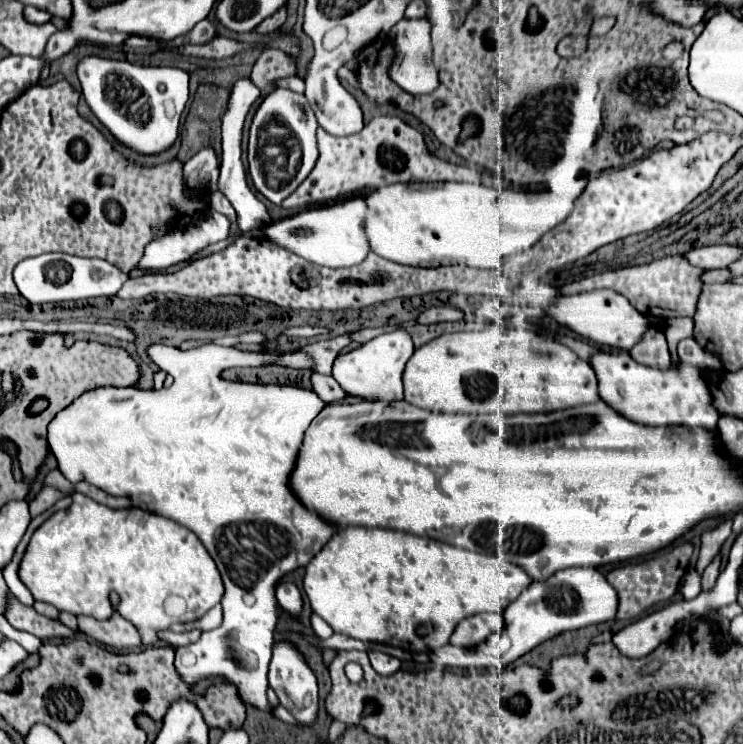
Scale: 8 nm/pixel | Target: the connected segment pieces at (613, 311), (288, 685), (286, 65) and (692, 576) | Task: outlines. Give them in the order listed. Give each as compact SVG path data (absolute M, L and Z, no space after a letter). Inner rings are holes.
M591 290L579 292L575 296L561 296L555 300L555 304L547 308L547 314L583 338L621 350L631 350L649 326L647 318L641 312L637 312L625 296L613 290Z
M275 642L273 658L269 664L269 686L277 690L281 704L295 716L297 722L305 726L315 726L317 712L319 712L319 694L317 694L317 680L311 668L305 664L303 656L287 642ZM285 694L285 698L283 698Z
M265 48L253 66L251 80L257 82L257 86L263 90L263 96L265 96L273 90L271 86L273 80L293 76L293 74L295 74L295 64L293 60L289 60L289 56L283 50Z
M695 568L687 570L687 574L681 580L681 590L679 592L683 594L685 600L691 600L701 592L701 574Z

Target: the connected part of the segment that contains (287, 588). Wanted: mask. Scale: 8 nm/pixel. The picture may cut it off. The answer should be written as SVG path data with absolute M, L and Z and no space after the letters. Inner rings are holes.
M291 582L277 586L277 602L279 602L281 608L283 608L285 612L289 612L291 616L299 616L301 606L303 606L301 592L299 592L297 586L291 584Z

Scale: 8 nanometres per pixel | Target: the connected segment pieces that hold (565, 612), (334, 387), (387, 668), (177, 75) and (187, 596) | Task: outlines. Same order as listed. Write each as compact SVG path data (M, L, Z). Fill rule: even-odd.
M567 568L555 572L551 578L543 582L531 582L511 606L503 612L505 618L505 634L511 642L511 648L505 652L507 664L515 662L525 652L533 650L545 640L553 636L577 630L583 626L599 624L613 620L617 612L617 592L607 582L607 578L593 568Z
M313 372L311 376L311 386L313 386L313 392L325 402L325 404L331 404L331 402L339 402L345 398L345 392L341 390L341 386L335 382L333 376L323 376L319 372Z
M369 652L369 658L371 658L373 670L381 676L391 676L401 668L401 662L397 658L383 654L383 652Z
M83 56L77 64L83 98L107 130L139 154L167 150L179 132L179 118L189 98L189 74L171 66L141 66L129 60Z
M79 492L69 510L59 510L33 534L19 576L35 600L97 620L111 618L109 592L119 592L119 614L141 630L143 646L159 642L155 632L175 620L201 618L223 596L219 570L191 530L141 508L107 508ZM175 598L183 602L177 610Z

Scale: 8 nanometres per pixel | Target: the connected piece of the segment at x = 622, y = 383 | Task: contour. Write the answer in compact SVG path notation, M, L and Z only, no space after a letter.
M685 338L677 346L677 366L669 370L655 370L635 362L627 352L595 354L589 364L593 366L599 380L601 398L611 404L617 412L627 416L633 422L649 424L649 426L671 426L683 424L691 428L707 428L715 430L719 412L713 406L711 390L705 374L723 370L723 362L719 354L703 350L693 338Z

